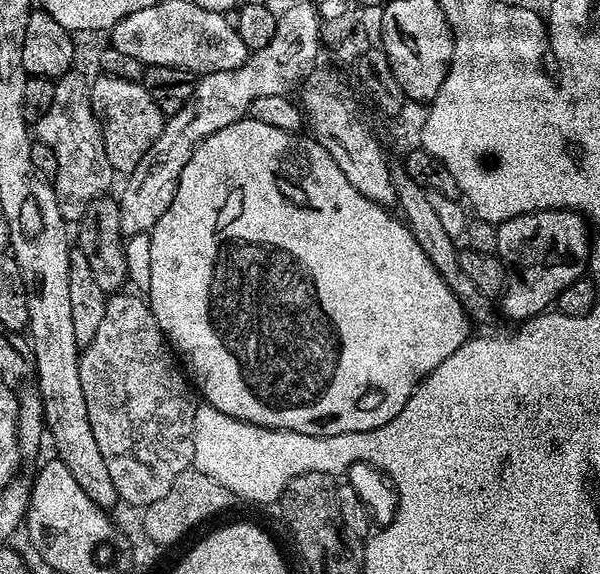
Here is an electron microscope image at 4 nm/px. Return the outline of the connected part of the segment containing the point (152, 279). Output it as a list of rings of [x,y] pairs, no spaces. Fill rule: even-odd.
[[[244,117],[238,119],[233,125],[225,125],[225,129],[217,129],[217,133],[213,133],[213,137],[205,137],[205,141],[201,141],[201,145],[197,145],[193,157],[189,157],[189,165],[185,165],[185,169],[181,169],[181,181],[177,185],[173,205],[169,205],[169,209],[161,217],[161,221],[157,221],[155,228],[149,232],[151,241],[149,245],[149,277],[145,281],[145,287],[147,287],[148,295],[146,298],[149,300],[149,306],[157,325],[163,331],[163,336],[166,337],[168,344],[173,348],[174,354],[181,360],[190,382],[194,384],[197,391],[197,386],[199,386],[200,393],[207,398],[204,399],[206,406],[221,409],[221,413],[229,413],[229,417],[237,417],[241,421],[252,423],[258,427],[268,427],[278,431],[296,431],[317,437],[333,437],[337,433],[372,431],[385,425],[385,421],[393,421],[393,417],[397,417],[397,413],[401,413],[401,409],[405,409],[405,401],[409,401],[409,397],[415,392],[415,386],[429,373],[433,373],[433,369],[437,369],[437,365],[441,365],[441,361],[445,361],[445,357],[449,357],[457,349],[461,349],[461,345],[467,342],[472,334],[473,323],[466,309],[461,305],[461,301],[453,293],[453,289],[449,289],[449,285],[445,285],[441,273],[437,273],[433,261],[429,261],[429,257],[425,257],[425,249],[421,249],[421,245],[417,245],[417,241],[411,230],[407,228],[406,222],[398,214],[395,216],[390,215],[391,213],[388,208],[369,201],[369,197],[357,193],[357,189],[353,189],[352,183],[345,178],[345,173],[341,173],[337,161],[333,161],[333,157],[329,157],[327,150],[316,139],[310,138],[306,134],[276,129],[274,125],[265,125],[262,121]]]

